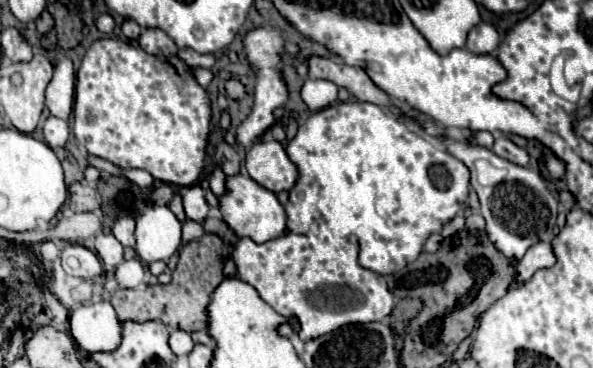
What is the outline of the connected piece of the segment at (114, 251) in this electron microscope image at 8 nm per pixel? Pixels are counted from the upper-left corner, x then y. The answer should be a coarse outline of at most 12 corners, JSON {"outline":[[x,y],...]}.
{"outline":[[112,233],[96,235],[104,265],[122,261],[122,243]]}

